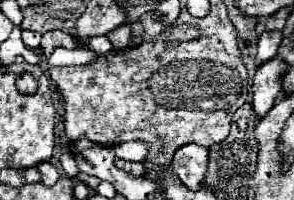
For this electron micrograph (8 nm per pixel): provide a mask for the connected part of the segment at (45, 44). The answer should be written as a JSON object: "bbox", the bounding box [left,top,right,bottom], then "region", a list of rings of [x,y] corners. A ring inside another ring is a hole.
{"bbox":[42,31,80,57],"region":[[[50,31],[42,37],[42,51],[46,57],[52,55],[52,51],[56,47],[64,47],[64,49],[78,49],[80,47],[80,41],[72,39],[70,35],[62,33],[62,31]]]}

